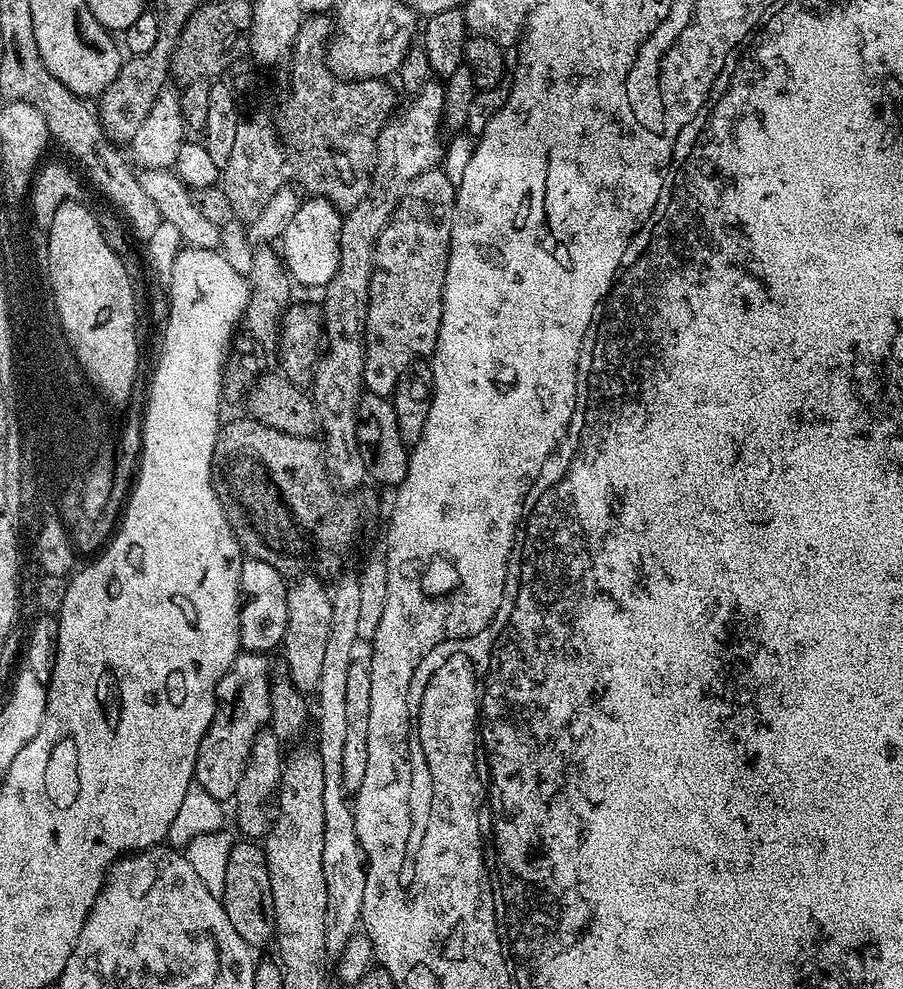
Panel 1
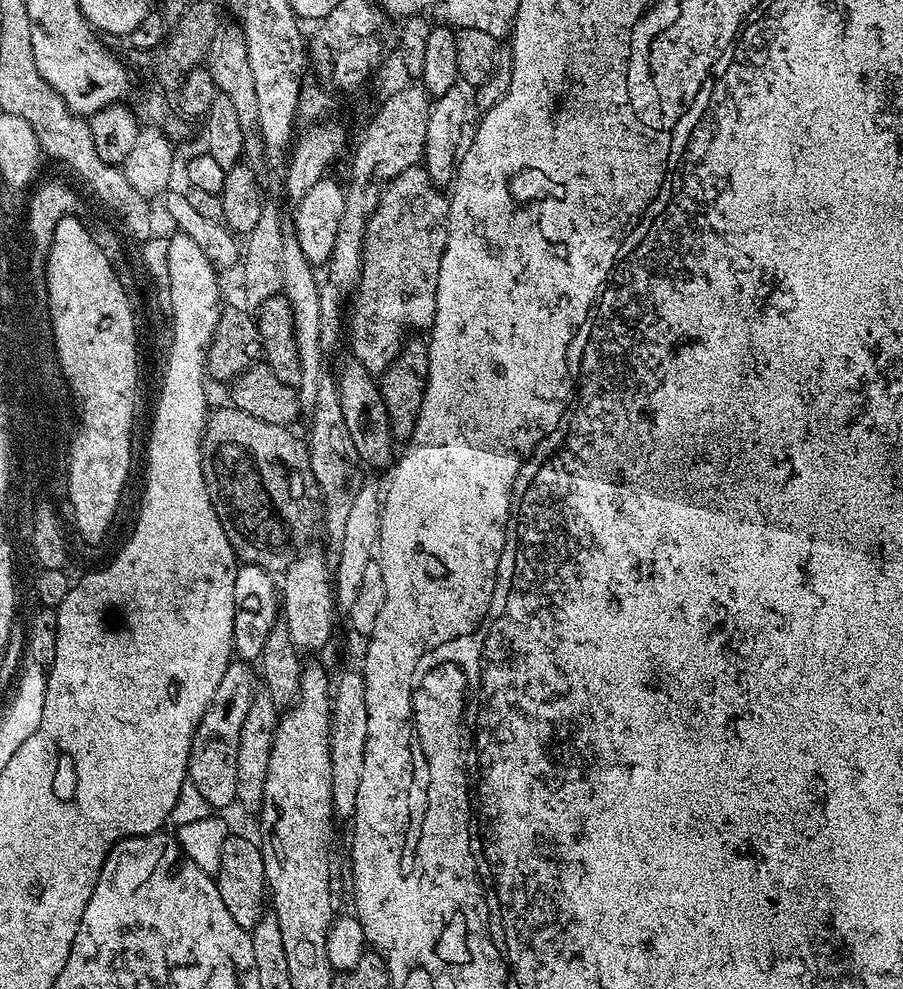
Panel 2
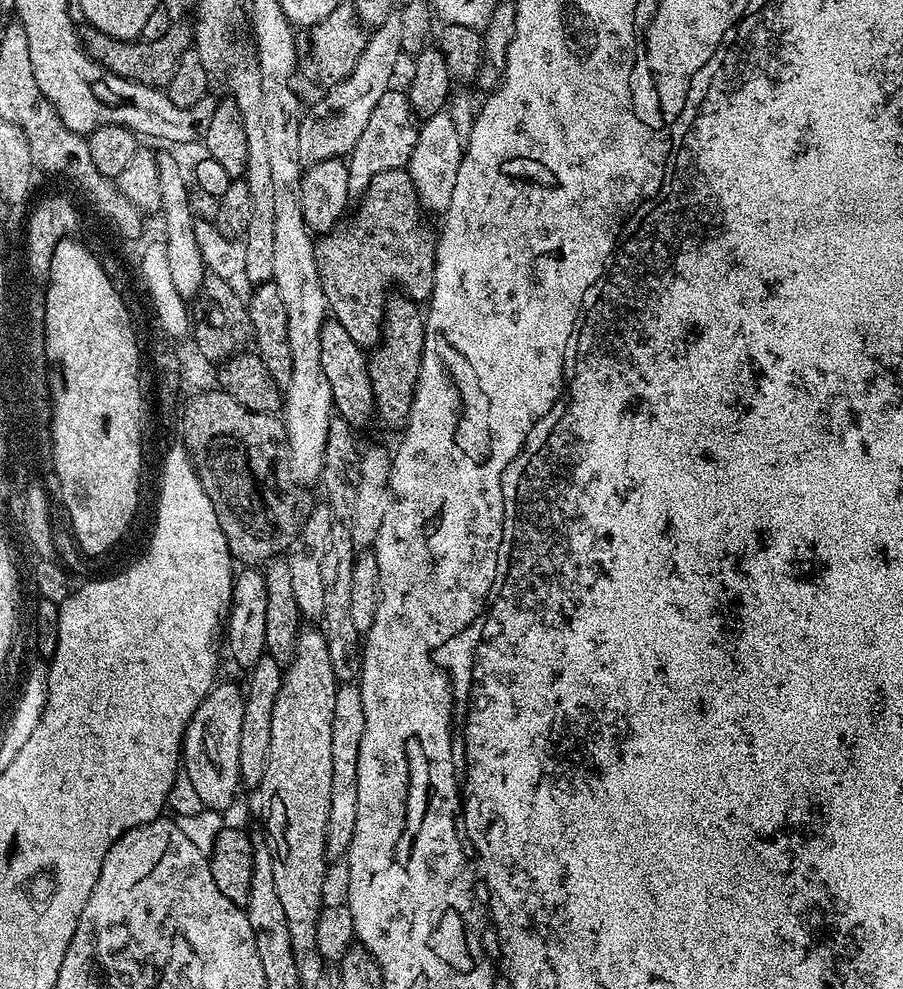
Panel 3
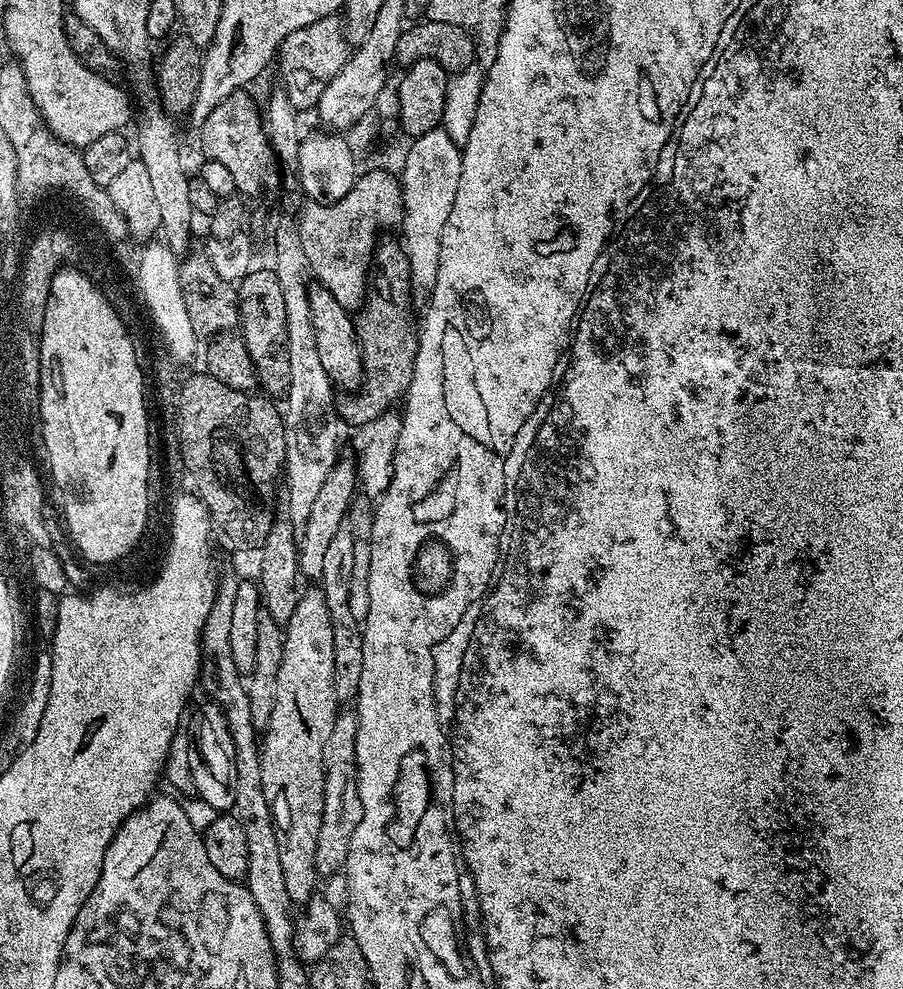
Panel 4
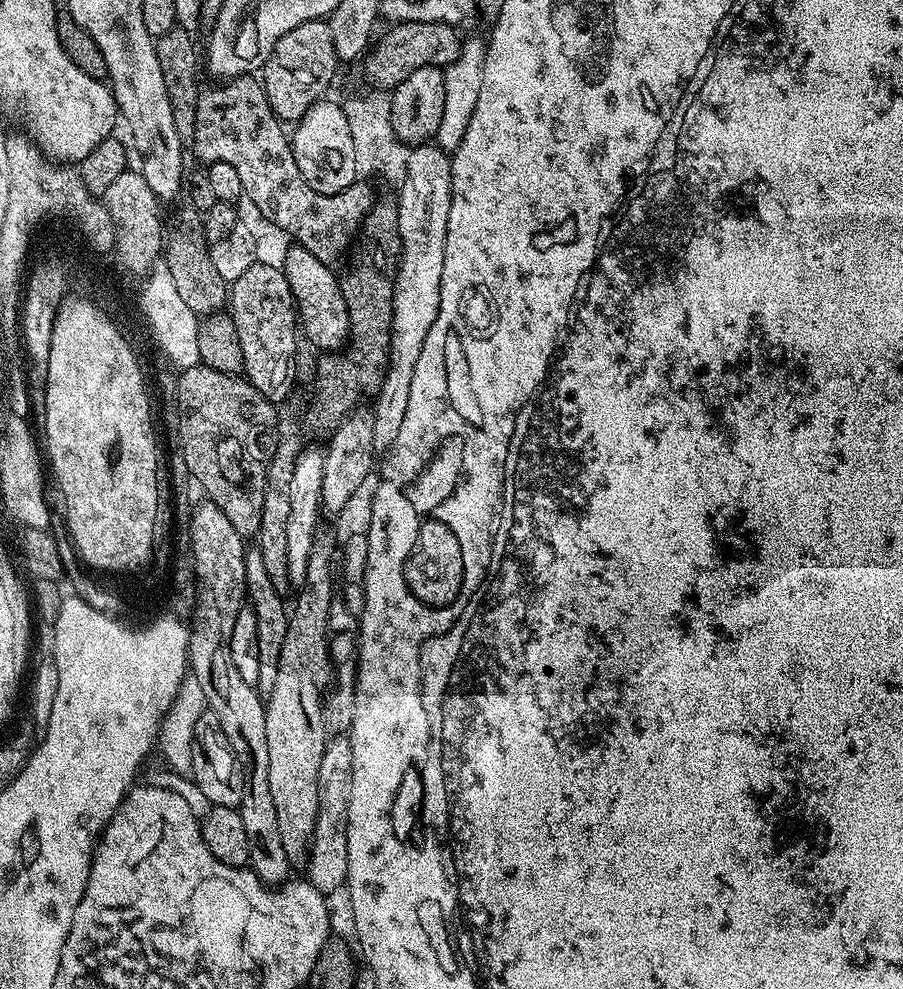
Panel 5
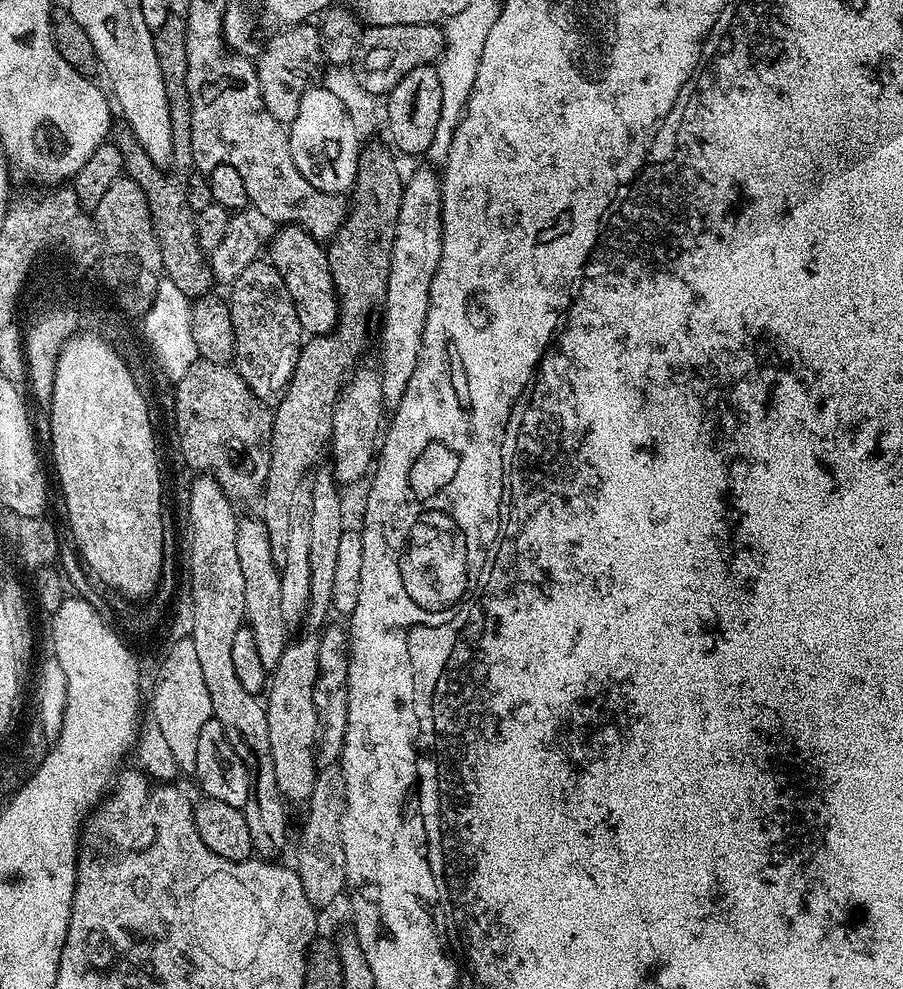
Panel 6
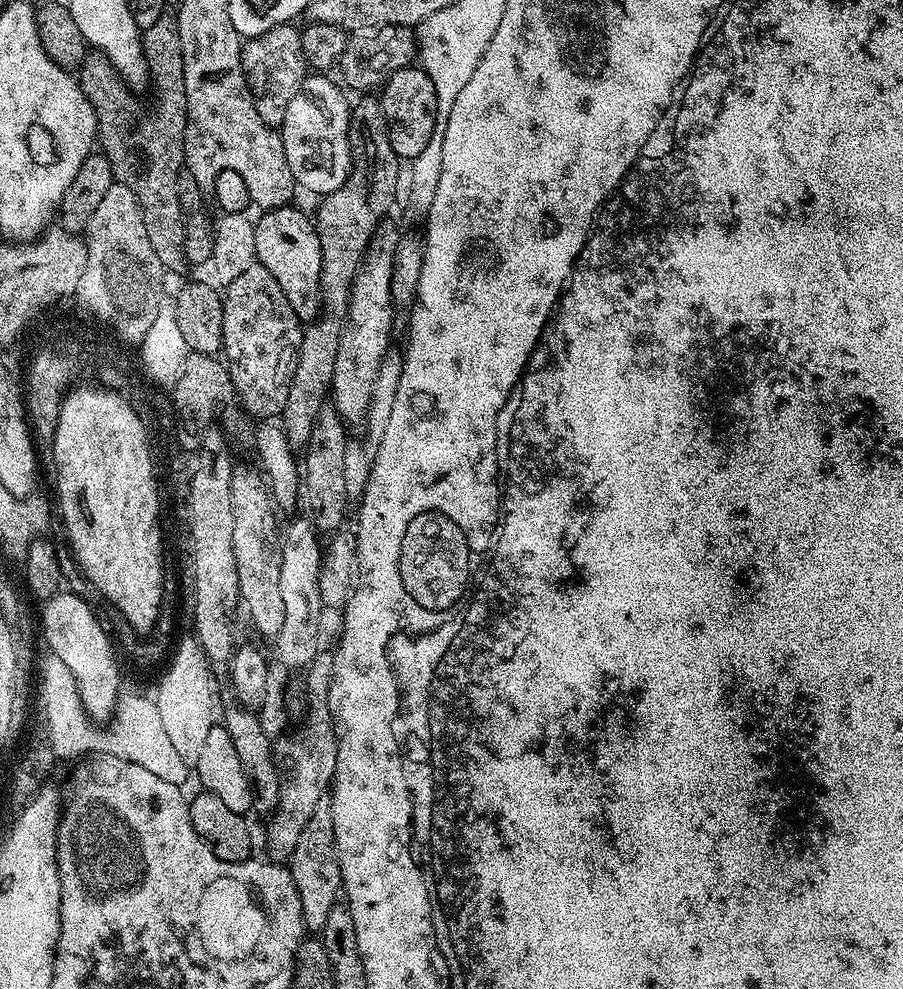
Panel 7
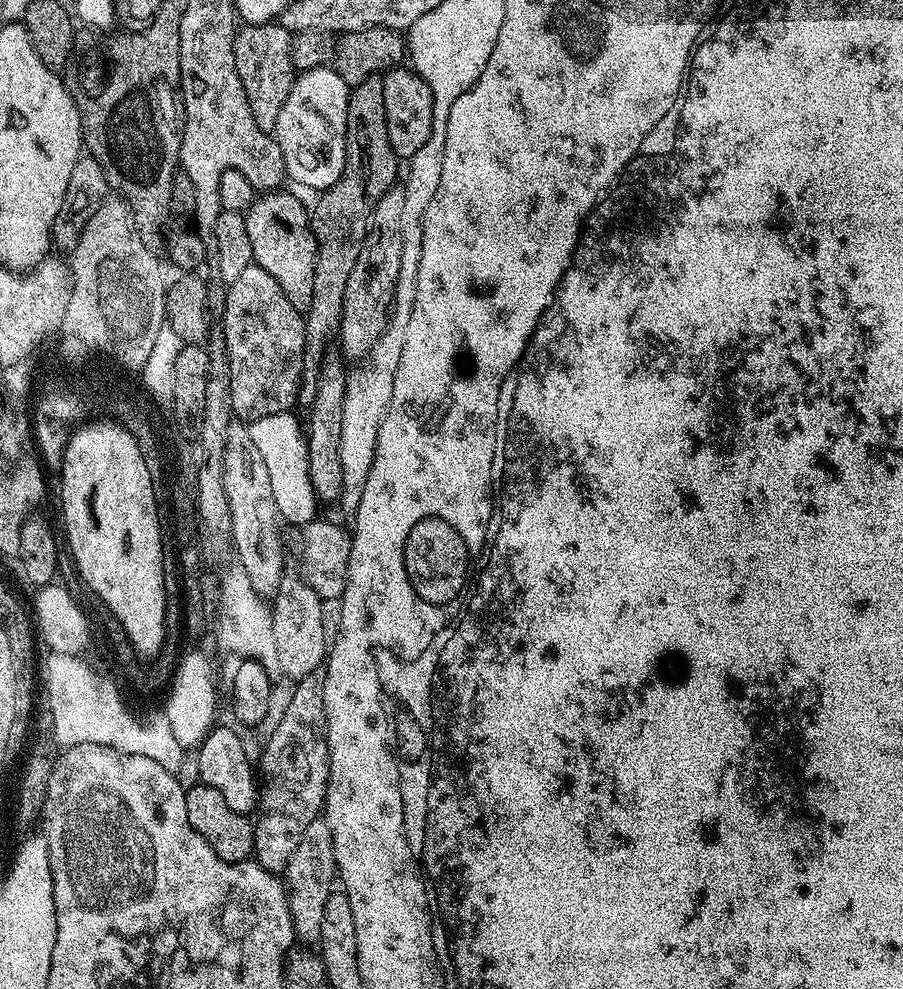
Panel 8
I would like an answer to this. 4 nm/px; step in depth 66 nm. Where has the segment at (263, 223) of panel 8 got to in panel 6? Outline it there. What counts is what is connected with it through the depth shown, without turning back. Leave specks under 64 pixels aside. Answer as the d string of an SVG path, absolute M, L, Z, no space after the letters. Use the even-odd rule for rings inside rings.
M296 224L283 225L277 232L280 233L272 240L270 262L276 267L278 274L282 274L286 290L290 290L301 329L308 336L325 336L335 330L336 323L340 321L340 303L334 290L334 278L330 274L325 245Z

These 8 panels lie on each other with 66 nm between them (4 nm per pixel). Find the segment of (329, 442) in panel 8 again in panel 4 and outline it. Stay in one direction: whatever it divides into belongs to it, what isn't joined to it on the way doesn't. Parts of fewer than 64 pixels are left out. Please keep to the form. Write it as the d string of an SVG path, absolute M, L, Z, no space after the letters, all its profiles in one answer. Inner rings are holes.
M308 587L301 591L293 617L282 628L284 649L282 667L278 670L278 691L274 694L274 710L270 714L270 722L262 732L260 749L262 790L266 794L274 830L278 834L278 855L282 861L282 878L286 882L286 894L293 902L307 902L317 891L318 873L314 853L318 851L318 829L322 826L322 802L326 794L324 751L326 741L330 738L330 730L334 730L334 718L338 711L334 626L330 626L330 609L326 606L326 594L321 588Z

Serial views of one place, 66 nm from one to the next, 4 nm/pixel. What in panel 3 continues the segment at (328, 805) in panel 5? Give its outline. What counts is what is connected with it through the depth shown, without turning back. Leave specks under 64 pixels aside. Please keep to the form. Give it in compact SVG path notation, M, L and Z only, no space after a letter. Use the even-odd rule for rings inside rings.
M359 683L340 684L334 694L334 726L330 730L330 763L334 769L334 774L330 774L330 819L326 821L326 854L329 861L336 862L336 859L347 857L348 847L354 838L354 826L358 822L358 750L362 746L362 734L366 730L366 710L362 710L362 694L360 693Z

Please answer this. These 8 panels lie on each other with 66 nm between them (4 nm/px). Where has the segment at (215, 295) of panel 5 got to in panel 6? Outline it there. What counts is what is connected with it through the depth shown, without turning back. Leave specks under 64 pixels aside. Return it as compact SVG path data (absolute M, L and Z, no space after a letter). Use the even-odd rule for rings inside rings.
M125 134L118 140L124 159L124 172L131 180L138 182L146 194L146 202L150 206L150 218L154 226L154 234L158 242L158 250L162 254L163 275L182 294L190 298L207 296L213 291L214 277L206 253L202 246L198 246L198 234L196 233L196 217L187 202L187 194L183 187L180 188L167 176L167 171L162 170L161 165L156 164L142 150L142 146L131 135Z

